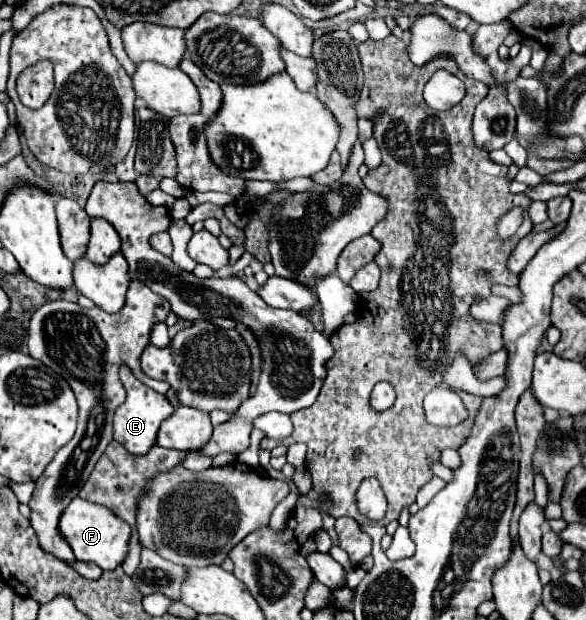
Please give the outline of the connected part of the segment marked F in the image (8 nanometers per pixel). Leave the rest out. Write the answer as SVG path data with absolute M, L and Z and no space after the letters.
M79 496L73 498L71 504L63 510L59 518L59 532L63 540L73 548L77 560L93 562L103 570L111 570L123 562L127 554L127 542L131 536L131 528L127 522L117 518L111 510L99 504L91 504Z

